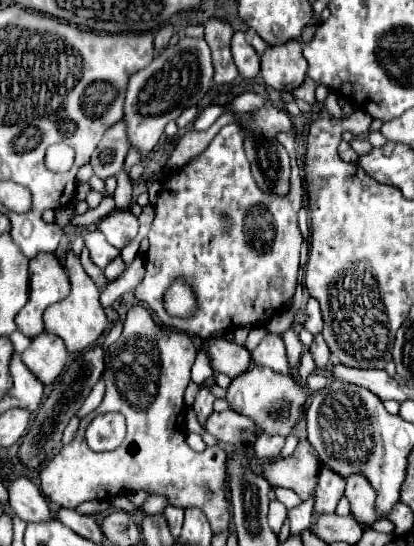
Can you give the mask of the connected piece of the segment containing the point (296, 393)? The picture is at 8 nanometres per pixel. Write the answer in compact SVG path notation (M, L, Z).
M253 366L243 376L237 376L227 392L229 406L251 418L255 426L269 436L289 436L295 434L301 440L307 438L307 420L305 420L305 388L297 384L297 380L291 374L279 374L273 372L267 366Z

